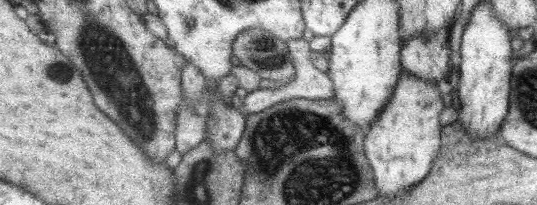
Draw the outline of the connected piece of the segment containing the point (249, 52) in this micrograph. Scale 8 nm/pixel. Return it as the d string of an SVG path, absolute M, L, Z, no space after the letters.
M250 27L237 35L232 54L263 79L287 83L296 75L286 42L261 28Z

